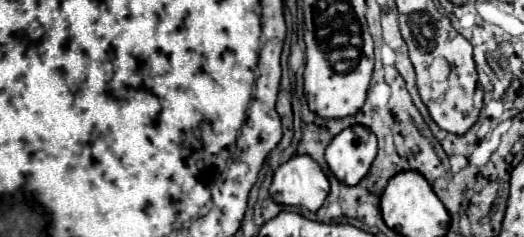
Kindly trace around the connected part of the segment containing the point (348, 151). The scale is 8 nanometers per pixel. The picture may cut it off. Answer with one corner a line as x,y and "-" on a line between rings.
364,128
364,142
352,130
342,130
326,148
326,162
330,172
346,186
356,186
370,170
376,158
376,136

